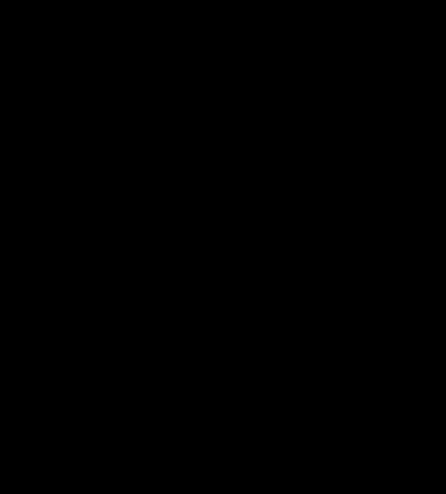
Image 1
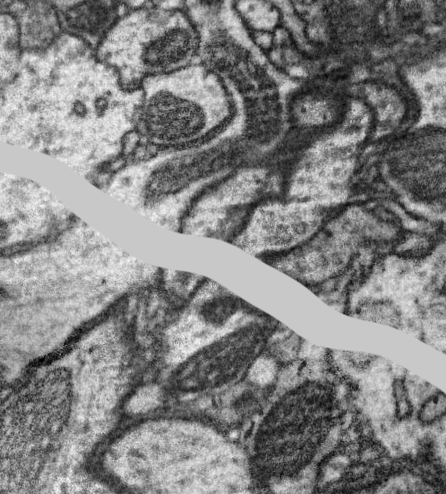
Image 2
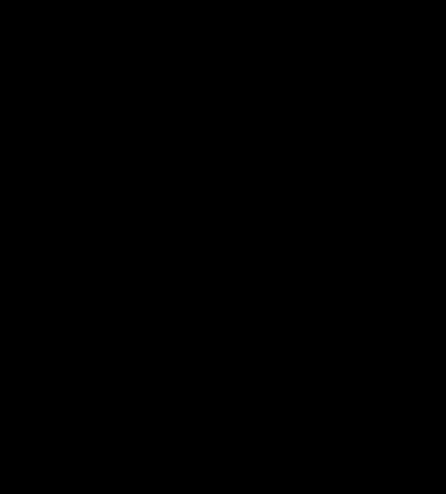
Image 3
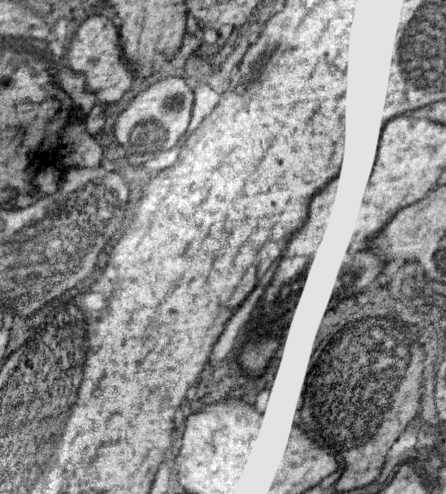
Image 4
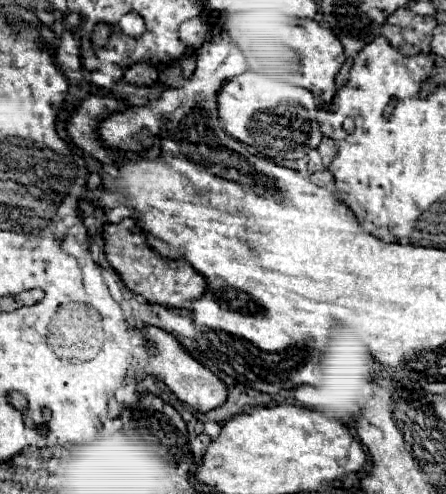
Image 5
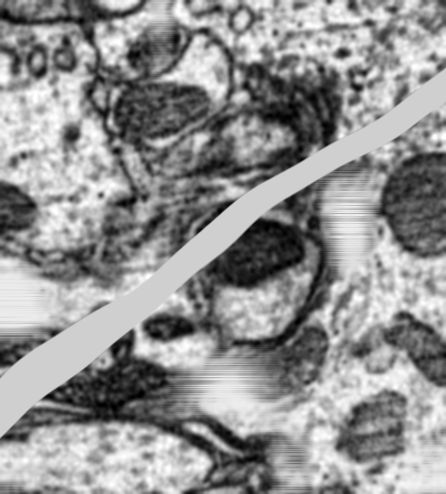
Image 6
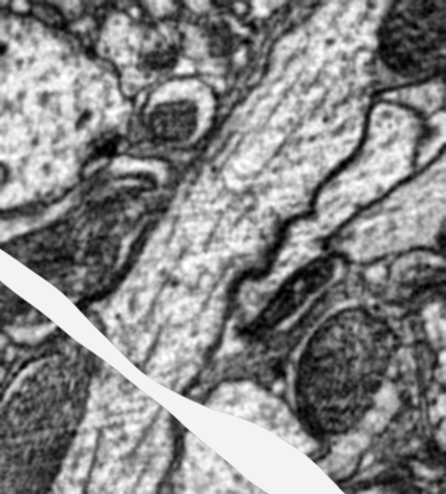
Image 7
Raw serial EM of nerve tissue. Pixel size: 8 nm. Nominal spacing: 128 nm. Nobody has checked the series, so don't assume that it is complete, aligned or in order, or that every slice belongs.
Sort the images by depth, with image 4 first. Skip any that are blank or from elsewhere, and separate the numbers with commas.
4, 7, 2, 5, 6

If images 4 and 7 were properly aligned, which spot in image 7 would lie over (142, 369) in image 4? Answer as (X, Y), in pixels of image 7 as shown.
(158, 367)

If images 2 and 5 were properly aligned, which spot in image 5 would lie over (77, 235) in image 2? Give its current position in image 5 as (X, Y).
(360, 222)

